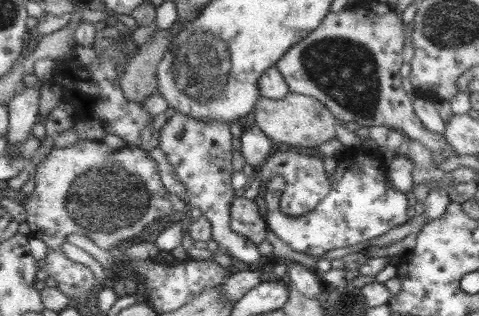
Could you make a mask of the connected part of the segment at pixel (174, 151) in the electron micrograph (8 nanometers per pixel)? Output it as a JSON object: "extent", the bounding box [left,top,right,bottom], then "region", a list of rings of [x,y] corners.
{"extent":[158,113,261,266],"region":[[[176,113],[161,128],[158,147],[164,151],[178,183],[184,187],[186,197],[188,197],[188,206],[198,207],[202,215],[211,223],[214,242],[218,244],[218,247],[226,248],[229,255],[237,257],[246,266],[258,261],[261,254],[254,243],[234,233],[230,227],[230,206],[239,193],[234,191],[231,185],[231,177],[235,172],[232,166],[234,150],[228,124],[221,120],[204,122]]]}

